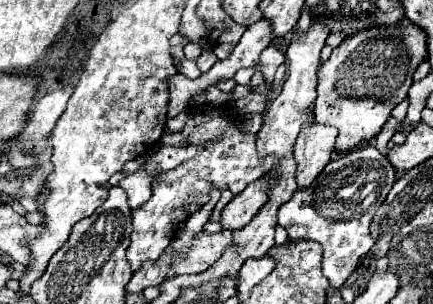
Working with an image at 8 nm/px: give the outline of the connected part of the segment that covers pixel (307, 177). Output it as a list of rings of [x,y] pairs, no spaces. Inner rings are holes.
[[[317,122],[307,124],[301,130],[301,136],[297,136],[295,142],[295,162],[297,162],[297,186],[305,188],[309,186],[315,176],[329,164],[333,150],[335,150],[335,140],[337,140],[337,130],[329,126],[321,126]]]

